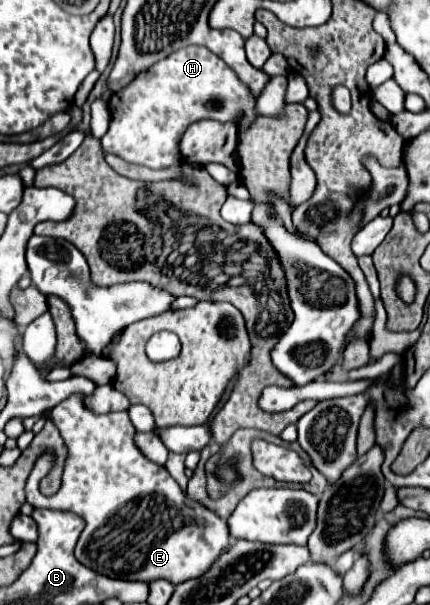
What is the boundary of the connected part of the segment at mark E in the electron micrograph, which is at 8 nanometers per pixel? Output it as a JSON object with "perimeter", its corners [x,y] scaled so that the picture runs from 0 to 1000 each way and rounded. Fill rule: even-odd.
{"perimeter":[[[172,650],[135,666],[116,683],[121,699],[135,706],[140,722],[158,742],[158,755],[144,782],[144,805],[130,818],[102,821],[88,802],[60,802],[60,828],[93,841],[149,841],[186,851],[200,861],[200,874],[177,901],[177,924],[223,947],[302,957],[302,960],[358,960],[386,957],[400,967],[428,964],[433,957],[460,957],[479,947],[516,911],[535,907],[540,888],[521,858],[498,851],[470,831],[451,831],[419,802],[395,788],[386,772],[367,772],[344,762],[307,729],[312,706],[293,679],[256,686],[219,686],[191,669],[191,653]]]}

